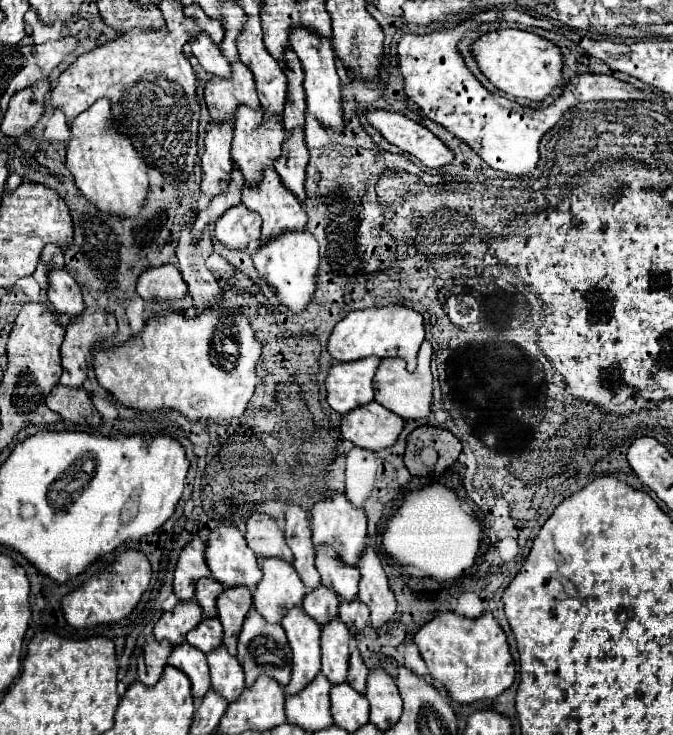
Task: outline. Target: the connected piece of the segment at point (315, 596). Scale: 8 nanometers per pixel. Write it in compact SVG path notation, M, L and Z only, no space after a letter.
M319 585L317 589L309 591L303 597L301 607L305 609L305 613L309 613L317 623L327 623L331 619L337 617L337 607L339 607L339 597L335 595L333 589Z

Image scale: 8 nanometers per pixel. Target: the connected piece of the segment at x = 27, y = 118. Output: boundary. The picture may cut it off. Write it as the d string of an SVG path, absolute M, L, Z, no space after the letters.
M45 77L31 87L17 91L9 101L9 109L1 123L1 131L11 137L25 135L41 117L45 95L49 93L49 89L51 89L51 79Z

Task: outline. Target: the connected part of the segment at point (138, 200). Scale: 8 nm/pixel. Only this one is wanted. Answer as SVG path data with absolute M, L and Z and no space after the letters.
M97 99L95 107L77 115L69 123L69 143L67 143L67 169L75 177L75 185L81 193L95 203L101 211L111 211L113 215L127 217L137 215L139 207L145 203L147 195L147 165L131 145L131 139L115 129L115 117L111 115L111 101Z

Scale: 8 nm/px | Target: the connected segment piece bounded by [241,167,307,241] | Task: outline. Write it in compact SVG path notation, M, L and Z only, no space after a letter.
M267 167L263 171L261 181L255 187L245 185L243 187L243 199L241 199L251 211L259 213L263 217L263 229L261 229L261 241L271 239L283 231L301 231L307 223L307 215L303 211L303 205L299 203L299 199L287 189L283 187L281 177L277 175L277 171L273 167Z

